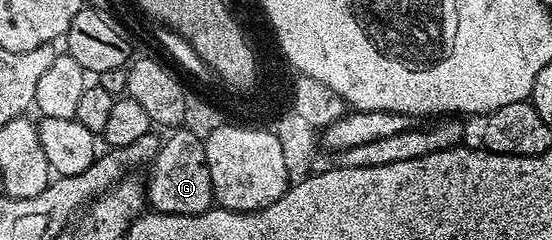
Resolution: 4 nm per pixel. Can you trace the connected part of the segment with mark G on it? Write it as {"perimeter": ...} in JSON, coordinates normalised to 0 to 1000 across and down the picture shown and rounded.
{"perimeter":[[[337,538],[315,542],[308,563],[313,567],[293,592],[283,654],[274,667],[277,717],[270,729],[270,763],[266,758],[268,858],[286,896],[364,896],[370,879],[380,875],[389,846],[382,721],[375,704],[370,592]]]}

